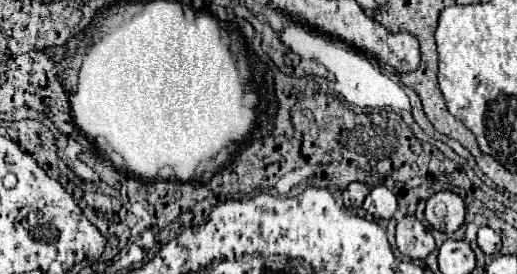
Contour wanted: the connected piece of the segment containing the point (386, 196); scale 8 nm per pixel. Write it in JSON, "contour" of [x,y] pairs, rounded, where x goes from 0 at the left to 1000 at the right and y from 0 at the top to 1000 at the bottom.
{"contour":[[[727,679],[708,715],[704,759],[723,796],[758,796],[766,774],[766,715],[747,679]]]}

